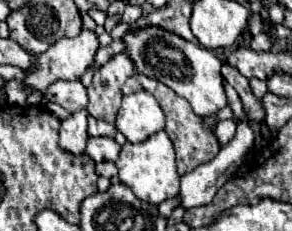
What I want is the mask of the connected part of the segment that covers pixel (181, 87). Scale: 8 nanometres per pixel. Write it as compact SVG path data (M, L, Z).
M141 29L135 33L125 33L127 55L133 59L139 73L165 83L177 95L189 101L195 115L205 117L227 107L227 95L223 89L221 77L221 61L217 55L197 43L185 41L173 33L165 33L163 29Z

